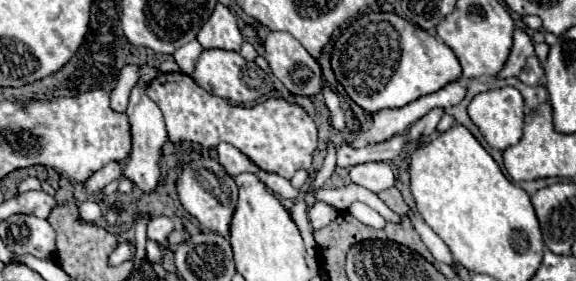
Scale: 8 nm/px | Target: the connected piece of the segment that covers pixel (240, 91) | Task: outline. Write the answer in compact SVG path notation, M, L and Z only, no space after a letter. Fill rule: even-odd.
M205 49L197 59L193 73L189 73L189 75L207 93L223 97L223 99L231 99L235 103L249 103L249 101L255 101L261 95L265 95L265 93L269 95L273 91L273 81L269 77L269 73L259 69L253 61L245 61L237 51Z

